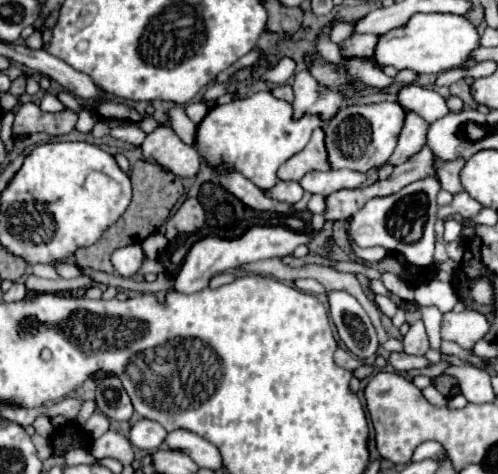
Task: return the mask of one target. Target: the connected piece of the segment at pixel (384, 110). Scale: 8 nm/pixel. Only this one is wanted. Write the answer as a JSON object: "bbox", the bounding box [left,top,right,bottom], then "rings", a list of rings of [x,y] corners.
{"bbox":[324,104,406,172],"rings":[[[352,104],[342,110],[324,126],[326,148],[332,168],[350,168],[366,172],[374,166],[384,164],[396,148],[400,130],[404,126],[406,110],[400,104]]]}

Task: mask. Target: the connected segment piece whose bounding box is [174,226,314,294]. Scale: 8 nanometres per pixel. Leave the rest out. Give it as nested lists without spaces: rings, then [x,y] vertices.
[[[254,226],[244,236],[236,238],[236,240],[222,240],[222,238],[216,238],[216,236],[202,238],[200,242],[196,242],[190,248],[190,252],[184,260],[184,266],[182,266],[180,274],[176,276],[174,288],[178,292],[184,292],[184,294],[200,292],[200,290],[208,288],[210,278],[216,276],[216,274],[222,274],[226,270],[234,270],[234,268],[248,264],[248,262],[258,262],[258,260],[276,258],[276,256],[278,258],[288,256],[288,254],[294,252],[296,246],[308,244],[312,238],[314,238],[312,232],[294,232],[294,230],[288,230],[288,228],[282,228],[282,226]]]

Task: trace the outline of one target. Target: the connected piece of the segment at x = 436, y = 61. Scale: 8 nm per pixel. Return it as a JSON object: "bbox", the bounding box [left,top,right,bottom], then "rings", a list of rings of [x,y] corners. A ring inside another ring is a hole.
{"bbox":[376,14,480,74],"rings":[[[416,14],[408,24],[380,36],[376,46],[376,60],[382,66],[392,64],[398,70],[410,68],[420,74],[438,74],[470,62],[478,46],[480,34],[468,18],[458,14]]]}

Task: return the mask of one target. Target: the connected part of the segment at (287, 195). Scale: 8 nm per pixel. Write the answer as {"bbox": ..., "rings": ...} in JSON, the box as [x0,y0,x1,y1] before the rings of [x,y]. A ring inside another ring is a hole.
{"bbox":[268,182,304,204],"rings":[[[278,182],[272,190],[268,190],[268,196],[288,204],[296,204],[304,196],[304,188],[300,188],[298,182]]]}

